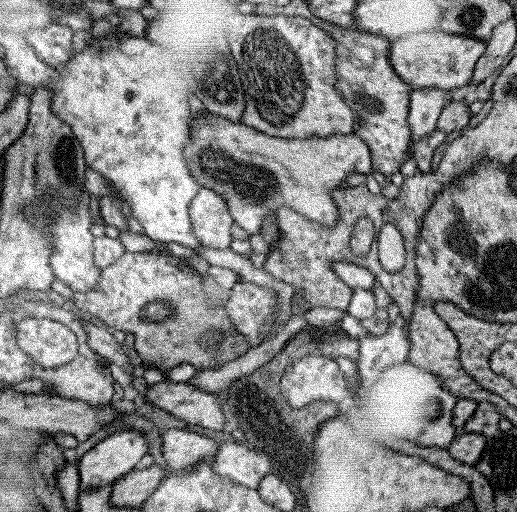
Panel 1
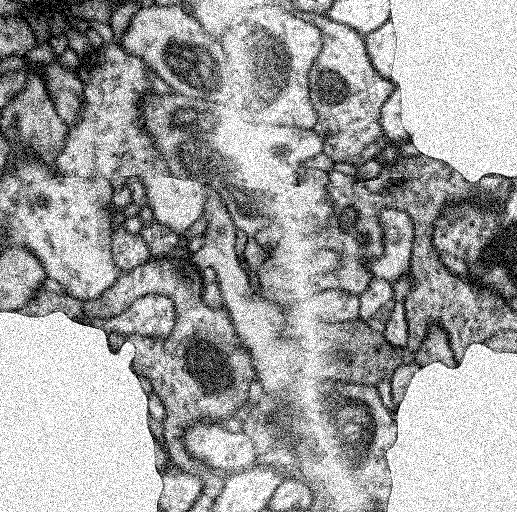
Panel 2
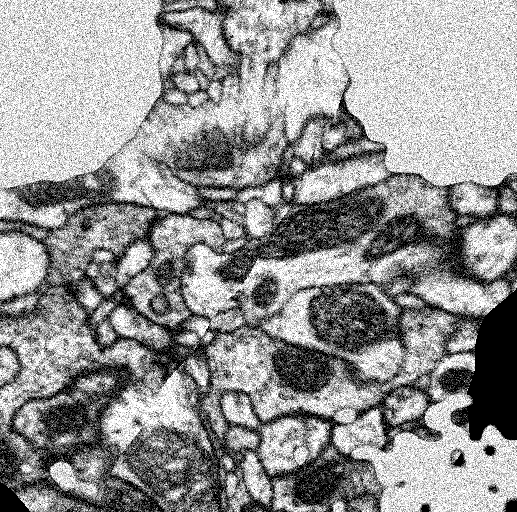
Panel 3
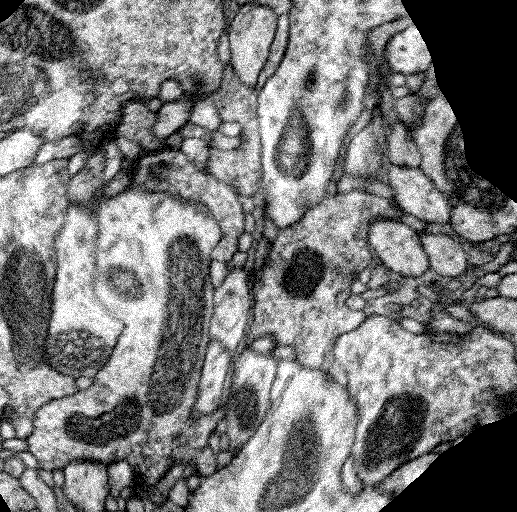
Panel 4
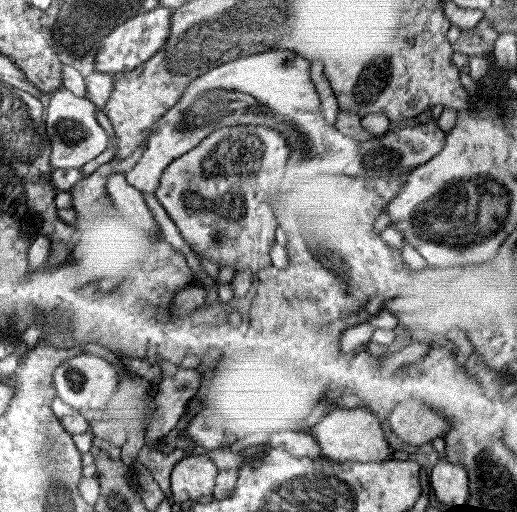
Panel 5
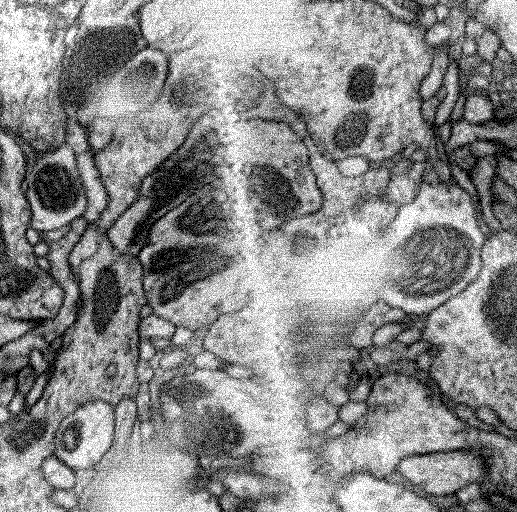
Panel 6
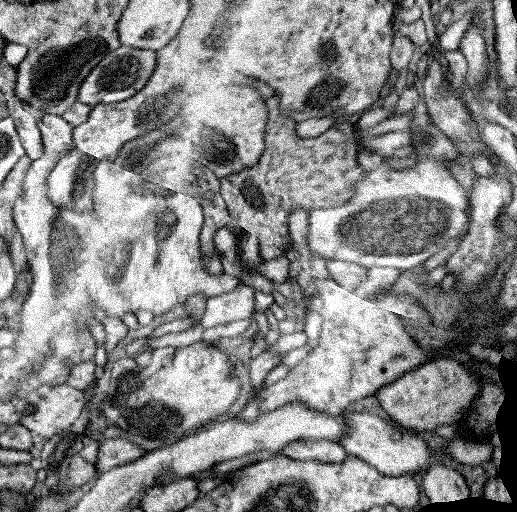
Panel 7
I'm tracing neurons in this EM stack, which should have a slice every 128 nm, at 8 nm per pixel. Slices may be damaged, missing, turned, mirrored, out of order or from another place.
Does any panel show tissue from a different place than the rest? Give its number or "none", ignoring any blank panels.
none

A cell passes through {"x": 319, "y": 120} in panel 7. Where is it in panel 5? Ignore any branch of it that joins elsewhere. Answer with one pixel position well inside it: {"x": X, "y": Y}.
{"x": 377, "y": 124}

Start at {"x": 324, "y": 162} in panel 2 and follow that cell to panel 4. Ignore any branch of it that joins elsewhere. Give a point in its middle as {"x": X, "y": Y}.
{"x": 87, "y": 181}

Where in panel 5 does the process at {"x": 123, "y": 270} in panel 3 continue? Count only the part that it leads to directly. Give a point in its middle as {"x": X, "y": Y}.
{"x": 127, "y": 200}

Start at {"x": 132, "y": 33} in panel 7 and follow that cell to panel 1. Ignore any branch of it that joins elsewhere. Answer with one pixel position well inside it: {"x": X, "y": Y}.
{"x": 386, "y": 12}

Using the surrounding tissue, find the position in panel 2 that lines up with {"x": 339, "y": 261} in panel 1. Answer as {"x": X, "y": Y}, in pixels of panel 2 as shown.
{"x": 327, "y": 248}

